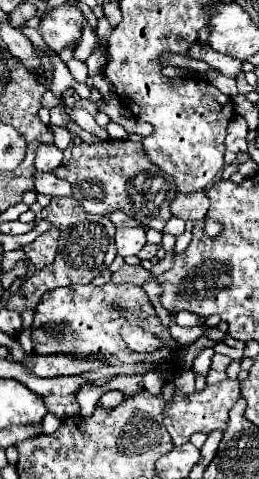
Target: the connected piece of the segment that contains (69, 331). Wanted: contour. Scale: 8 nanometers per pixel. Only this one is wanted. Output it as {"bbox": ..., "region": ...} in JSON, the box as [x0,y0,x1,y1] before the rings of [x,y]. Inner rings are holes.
{"bbox":[31,283,181,373],"region":[[[107,283],[107,285],[73,285],[51,289],[41,297],[35,309],[35,323],[31,339],[35,343],[37,355],[69,353],[75,357],[101,357],[109,365],[131,365],[131,363],[151,363],[157,371],[175,373],[179,365],[175,363],[181,345],[171,337],[169,327],[165,327],[155,313],[147,293],[139,285],[131,283]],[[123,323],[137,323],[155,335],[163,335],[169,347],[155,353],[133,353],[119,335]]]}

